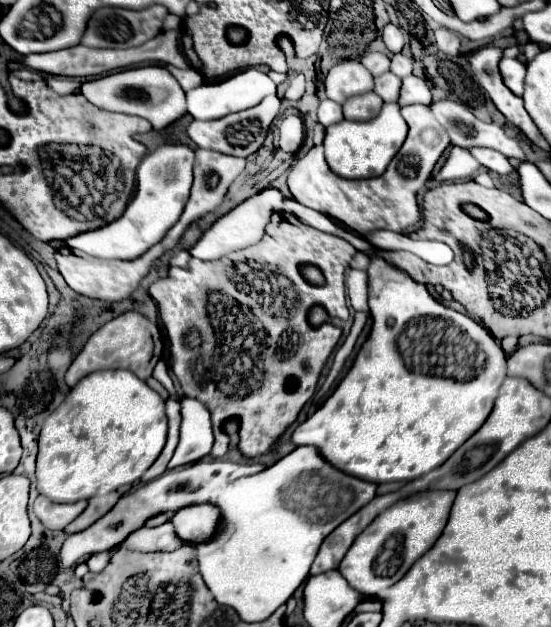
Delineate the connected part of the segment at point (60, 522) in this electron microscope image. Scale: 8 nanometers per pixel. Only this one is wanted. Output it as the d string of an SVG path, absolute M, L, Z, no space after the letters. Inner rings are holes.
M39 495L35 499L33 511L39 517L39 521L51 529L65 529L75 517L81 515L81 511L87 507L87 501L77 501L77 503L69 503L69 505L59 505L59 503L51 503L47 497Z

